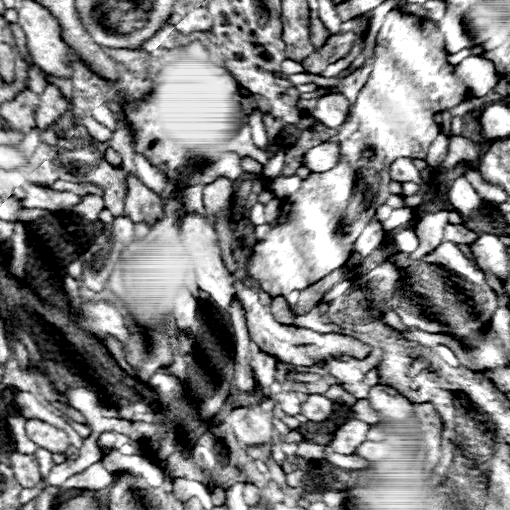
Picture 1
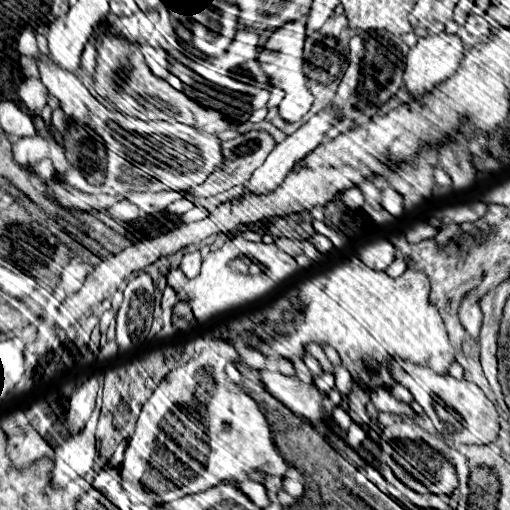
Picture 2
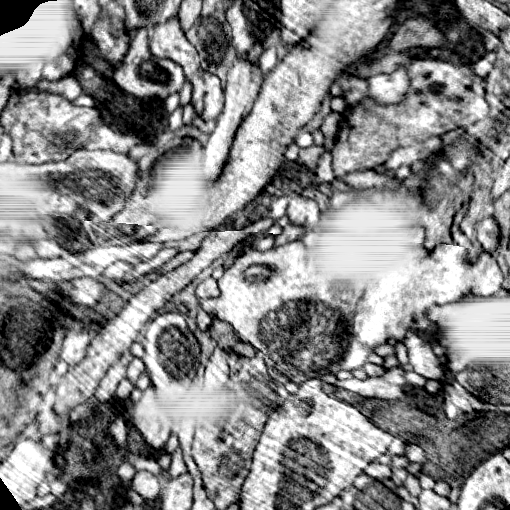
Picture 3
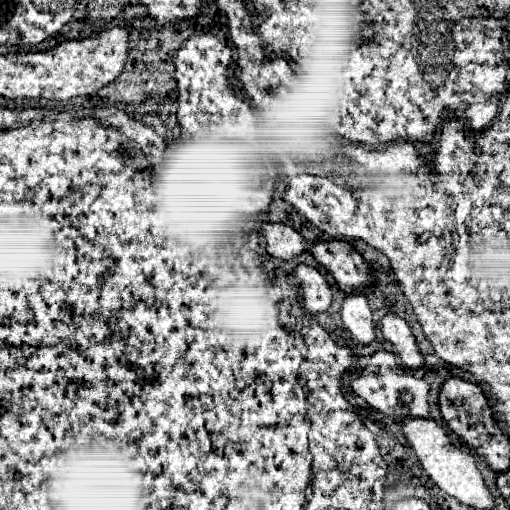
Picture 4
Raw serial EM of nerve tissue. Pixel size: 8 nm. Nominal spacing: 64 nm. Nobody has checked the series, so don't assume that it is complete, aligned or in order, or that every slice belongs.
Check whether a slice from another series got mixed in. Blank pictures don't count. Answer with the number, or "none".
4

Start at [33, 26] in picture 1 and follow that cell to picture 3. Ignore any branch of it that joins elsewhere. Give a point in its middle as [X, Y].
[302, 6]

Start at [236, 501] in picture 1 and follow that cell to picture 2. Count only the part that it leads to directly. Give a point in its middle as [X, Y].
[12, 284]

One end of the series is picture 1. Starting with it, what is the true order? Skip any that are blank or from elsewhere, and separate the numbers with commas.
1, 2, 3

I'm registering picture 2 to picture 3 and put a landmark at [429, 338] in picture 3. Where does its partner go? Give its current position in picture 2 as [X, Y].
[367, 378]

